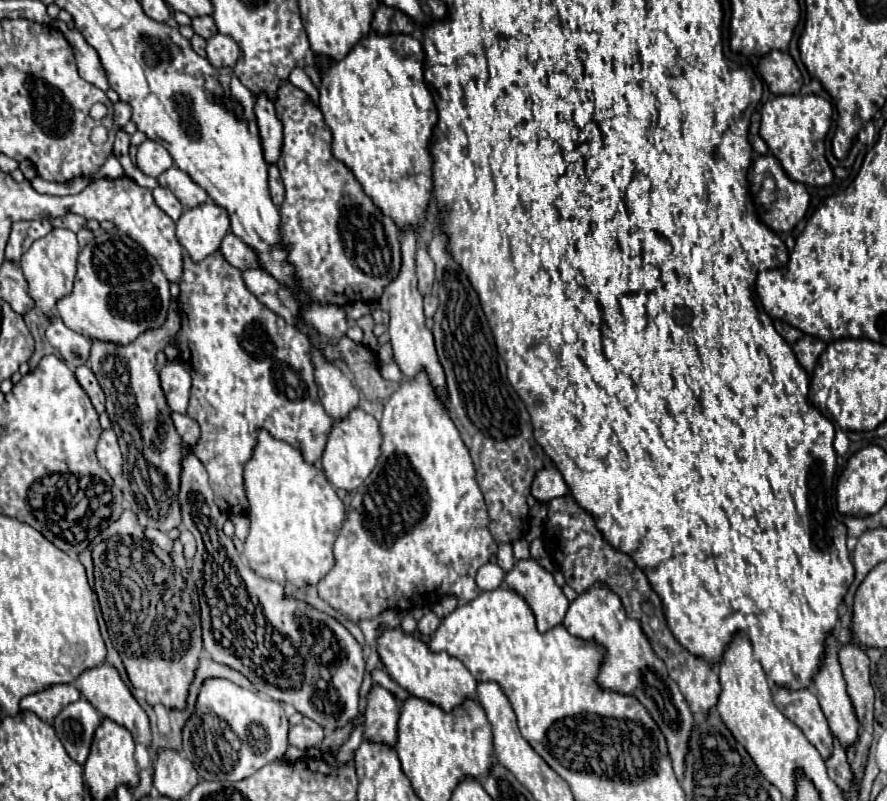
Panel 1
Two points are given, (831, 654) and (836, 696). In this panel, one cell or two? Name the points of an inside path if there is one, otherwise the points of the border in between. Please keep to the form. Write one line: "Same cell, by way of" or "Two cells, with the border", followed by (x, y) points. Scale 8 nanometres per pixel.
Same cell, by way of (835, 676)

